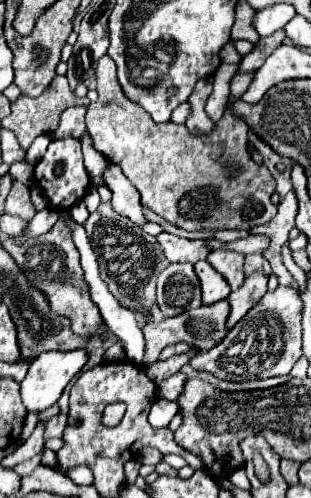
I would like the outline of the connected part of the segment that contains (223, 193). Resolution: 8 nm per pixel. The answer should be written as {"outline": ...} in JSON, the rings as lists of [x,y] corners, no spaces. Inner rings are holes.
{"outline":[[[104,55],[98,61],[96,79],[98,101],[88,105],[86,127],[94,139],[94,147],[122,167],[124,175],[140,191],[144,205],[186,231],[252,229],[276,215],[276,205],[270,201],[276,181],[264,165],[252,161],[246,135],[248,125],[232,111],[234,101],[248,89],[252,73],[236,75],[232,79],[226,111],[216,123],[214,133],[206,137],[190,135],[186,125],[154,123],[140,105],[124,95],[110,55]],[[232,163],[238,163],[238,173],[234,177],[226,175],[226,169]]]}

